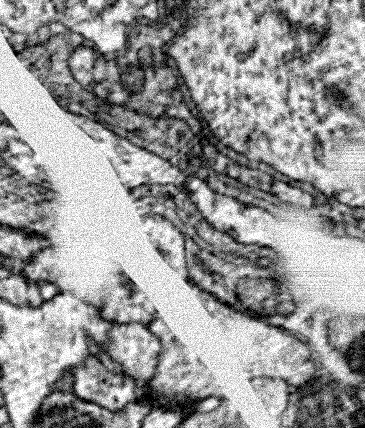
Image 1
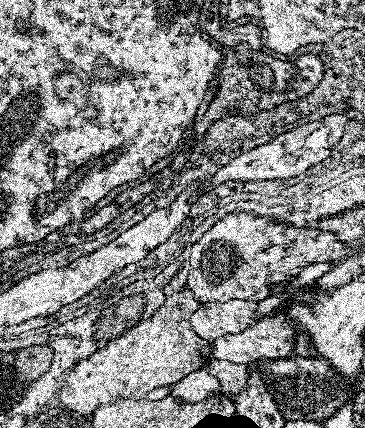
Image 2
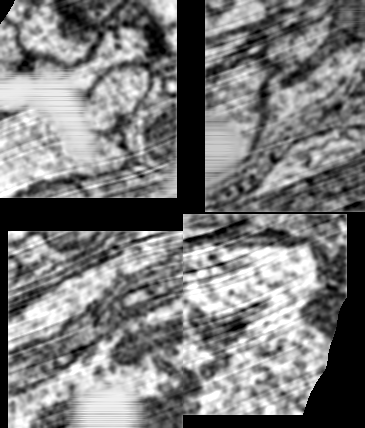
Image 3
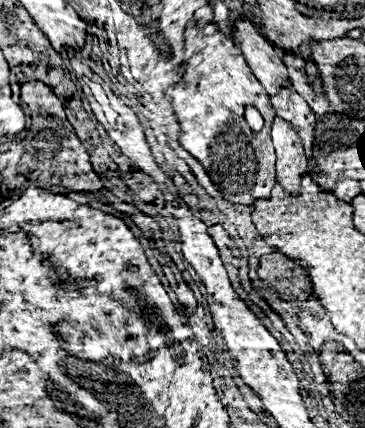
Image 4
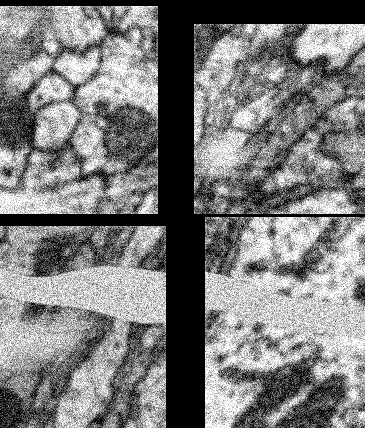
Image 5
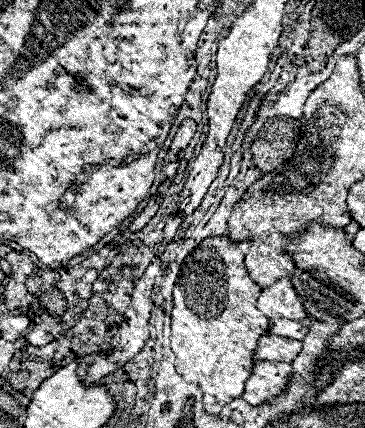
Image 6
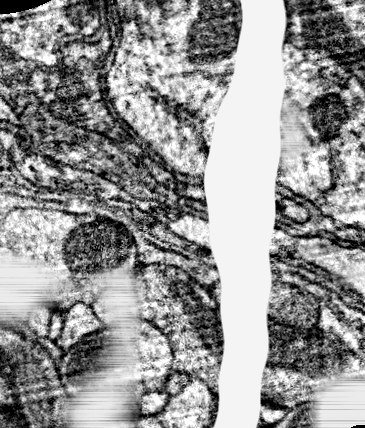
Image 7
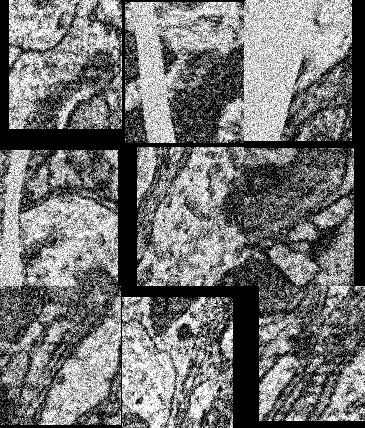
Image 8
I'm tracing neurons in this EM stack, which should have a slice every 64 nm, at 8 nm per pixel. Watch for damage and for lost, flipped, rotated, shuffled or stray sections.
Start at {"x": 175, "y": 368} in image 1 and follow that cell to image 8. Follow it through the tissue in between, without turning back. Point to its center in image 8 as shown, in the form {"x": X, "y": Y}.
{"x": 29, "y": 117}

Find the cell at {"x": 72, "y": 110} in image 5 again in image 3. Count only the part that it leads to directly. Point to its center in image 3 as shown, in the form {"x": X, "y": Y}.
{"x": 111, "y": 105}

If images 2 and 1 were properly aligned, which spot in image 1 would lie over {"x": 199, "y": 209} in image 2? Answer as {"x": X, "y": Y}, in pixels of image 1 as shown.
{"x": 183, "y": 202}

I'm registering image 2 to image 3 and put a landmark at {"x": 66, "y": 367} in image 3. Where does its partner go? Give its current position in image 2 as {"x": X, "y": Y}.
{"x": 1, "y": 251}

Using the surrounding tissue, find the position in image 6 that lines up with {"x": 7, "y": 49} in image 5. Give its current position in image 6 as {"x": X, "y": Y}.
{"x": 354, "y": 352}

